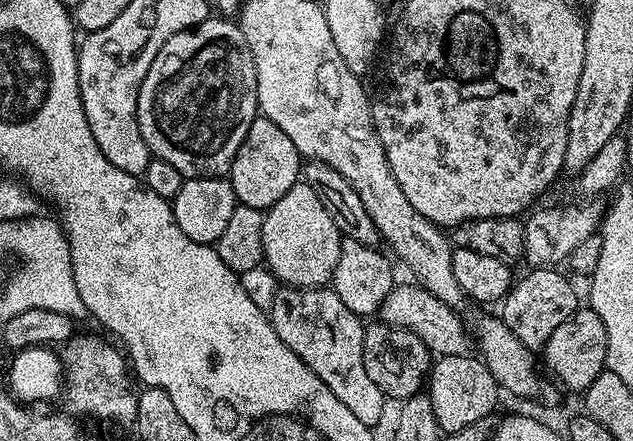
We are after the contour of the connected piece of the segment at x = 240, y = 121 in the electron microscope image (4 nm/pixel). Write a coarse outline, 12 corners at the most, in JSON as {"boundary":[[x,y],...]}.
{"boundary":[[239,23],[154,58],[136,103],[149,153],[223,177],[258,117]]}

